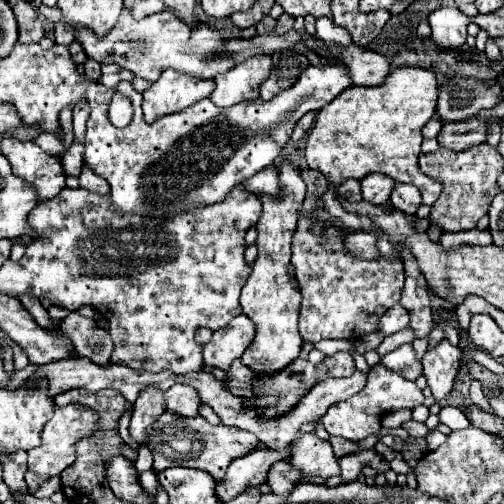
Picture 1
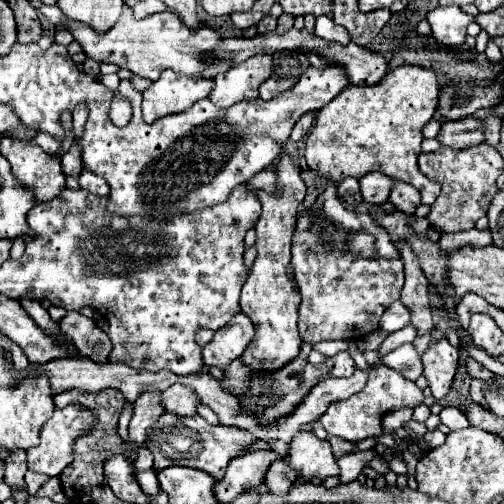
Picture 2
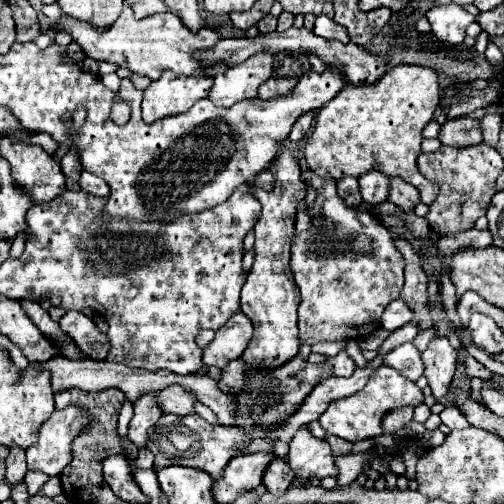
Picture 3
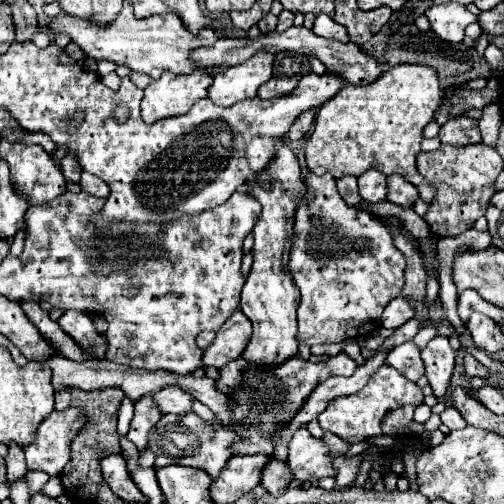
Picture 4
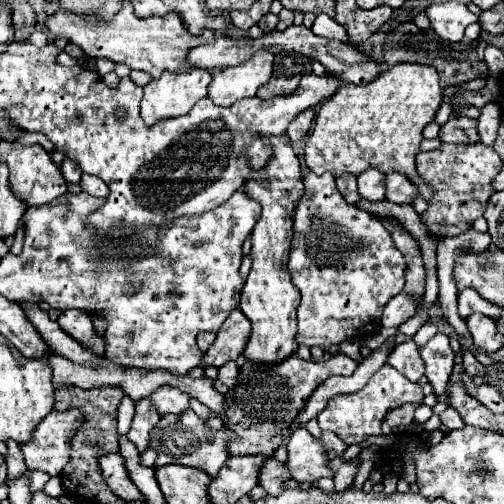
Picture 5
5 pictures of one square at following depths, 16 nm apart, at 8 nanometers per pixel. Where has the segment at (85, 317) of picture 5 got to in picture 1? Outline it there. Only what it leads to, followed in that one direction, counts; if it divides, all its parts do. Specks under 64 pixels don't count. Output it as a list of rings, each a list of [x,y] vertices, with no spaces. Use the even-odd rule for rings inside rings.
[[[68,312],[68,316],[62,318],[60,330],[72,340],[78,356],[94,360],[96,364],[108,364],[112,340],[108,332],[98,328],[92,318],[84,318],[78,312]]]

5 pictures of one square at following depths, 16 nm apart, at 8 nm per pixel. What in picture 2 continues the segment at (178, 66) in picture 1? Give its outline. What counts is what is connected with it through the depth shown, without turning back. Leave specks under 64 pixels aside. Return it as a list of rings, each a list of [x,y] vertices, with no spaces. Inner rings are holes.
[[[124,6],[118,22],[104,34],[92,32],[88,24],[72,24],[72,20],[60,22],[68,32],[72,32],[74,40],[84,48],[88,58],[94,58],[96,62],[114,62],[120,68],[128,68],[134,74],[146,76],[150,80],[156,80],[162,70],[172,68],[178,74],[188,74],[188,76],[204,76],[204,78],[214,78],[220,72],[226,72],[230,68],[228,62],[210,62],[204,64],[198,54],[212,50],[220,42],[220,32],[208,26],[202,26],[200,30],[190,30],[180,22],[180,18],[172,12],[164,14],[152,14],[148,18],[136,20],[132,16],[132,10]]]

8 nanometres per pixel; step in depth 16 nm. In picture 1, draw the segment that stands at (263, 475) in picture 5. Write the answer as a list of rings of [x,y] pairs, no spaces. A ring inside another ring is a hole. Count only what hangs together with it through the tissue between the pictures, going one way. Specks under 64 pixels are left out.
[[[286,460],[274,462],[272,468],[268,470],[266,484],[268,484],[270,490],[272,490],[274,494],[278,494],[278,496],[286,496],[296,482],[300,482],[300,474],[298,474]]]

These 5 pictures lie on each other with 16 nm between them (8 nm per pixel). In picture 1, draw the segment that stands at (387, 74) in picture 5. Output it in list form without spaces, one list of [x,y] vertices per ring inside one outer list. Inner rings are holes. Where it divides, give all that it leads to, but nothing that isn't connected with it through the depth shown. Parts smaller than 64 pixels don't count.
[[[400,66],[392,70],[380,86],[350,86],[340,92],[330,104],[316,114],[316,124],[306,140],[306,162],[312,170],[318,170],[332,184],[340,184],[346,178],[364,178],[370,172],[382,172],[392,180],[414,184],[422,192],[422,204],[434,204],[440,196],[442,184],[424,176],[418,168],[418,154],[422,144],[422,128],[434,116],[438,104],[438,82],[432,70],[418,66]]]

